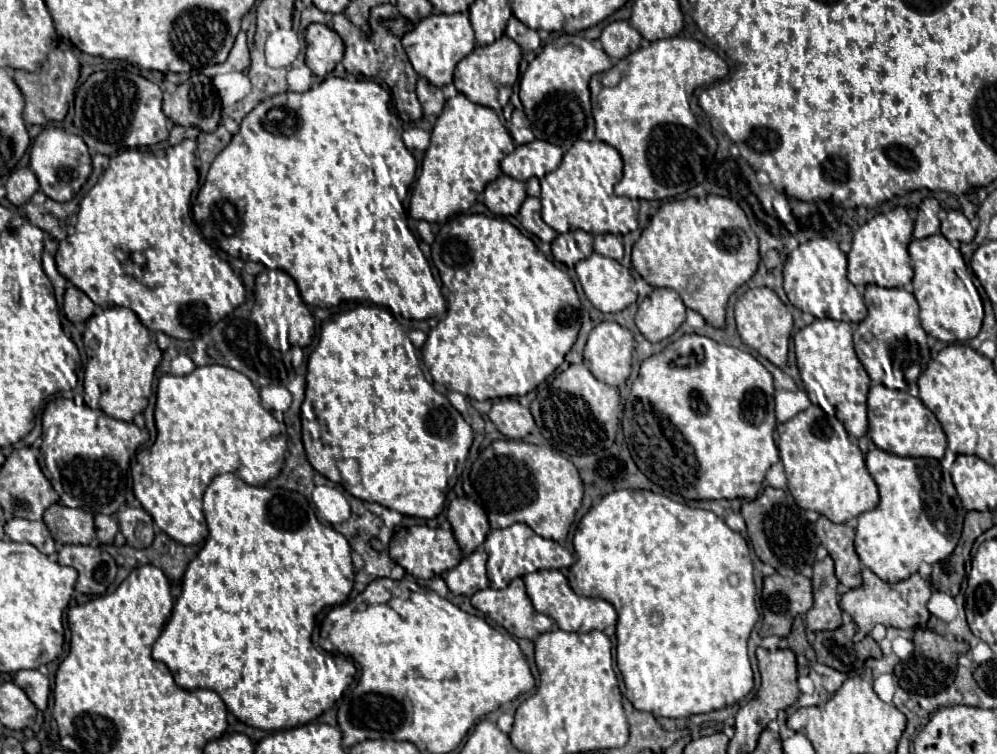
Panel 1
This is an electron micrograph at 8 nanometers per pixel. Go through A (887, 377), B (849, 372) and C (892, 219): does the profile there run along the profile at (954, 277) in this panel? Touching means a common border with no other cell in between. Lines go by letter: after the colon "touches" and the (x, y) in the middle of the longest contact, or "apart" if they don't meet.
A: touches (919, 311)
B: apart
C: touches (910, 262)

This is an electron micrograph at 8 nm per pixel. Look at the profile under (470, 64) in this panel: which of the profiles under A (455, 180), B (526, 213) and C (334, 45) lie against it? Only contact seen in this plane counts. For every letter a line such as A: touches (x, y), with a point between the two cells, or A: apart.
A: touches (479, 103)
B: apart
C: apart

